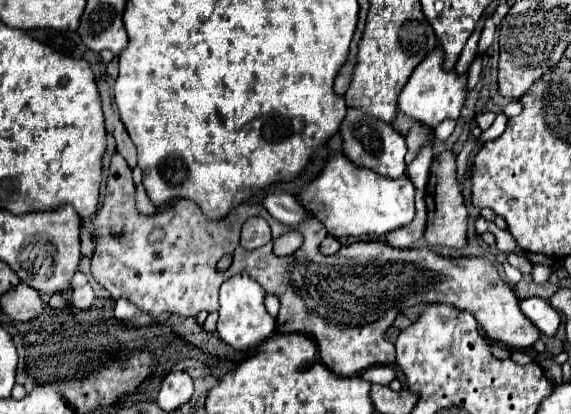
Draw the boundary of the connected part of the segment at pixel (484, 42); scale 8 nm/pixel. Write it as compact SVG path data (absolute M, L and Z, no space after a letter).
M489 17L489 19L485 21L485 29L483 29L483 33L481 33L481 37L479 37L479 43L477 43L477 55L485 53L485 51L491 47L493 35L495 35L495 23L493 23L491 17Z

